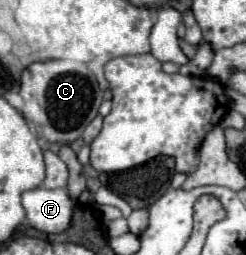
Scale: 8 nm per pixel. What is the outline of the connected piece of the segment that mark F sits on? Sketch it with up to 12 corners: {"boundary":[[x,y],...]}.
{"boundary":[[35,187],[21,205],[37,231],[61,233],[73,203],[65,189]]}

